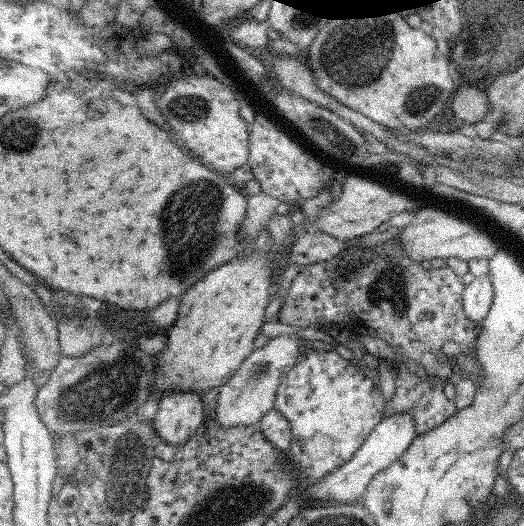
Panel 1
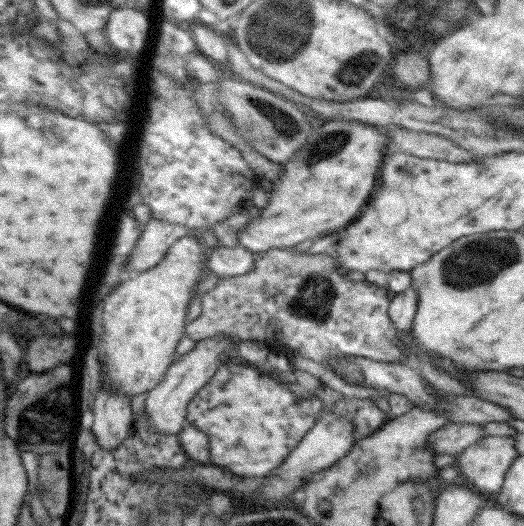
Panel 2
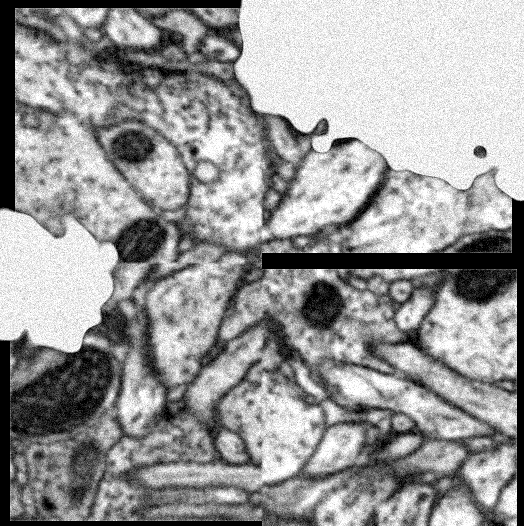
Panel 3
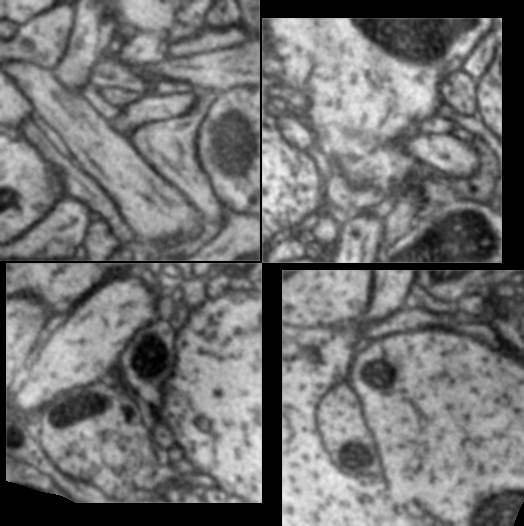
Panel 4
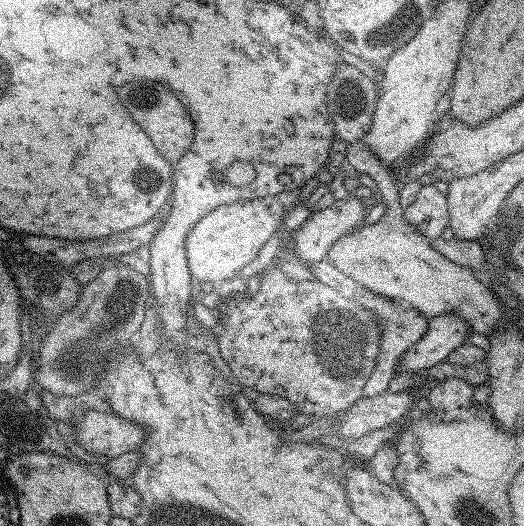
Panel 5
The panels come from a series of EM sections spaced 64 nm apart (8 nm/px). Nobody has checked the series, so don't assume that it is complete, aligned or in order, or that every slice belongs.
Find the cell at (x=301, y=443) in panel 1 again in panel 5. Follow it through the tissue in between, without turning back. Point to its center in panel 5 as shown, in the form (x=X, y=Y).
(x=300, y=341)

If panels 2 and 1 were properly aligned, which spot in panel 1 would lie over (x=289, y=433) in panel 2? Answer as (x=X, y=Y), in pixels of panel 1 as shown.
(x=365, y=423)

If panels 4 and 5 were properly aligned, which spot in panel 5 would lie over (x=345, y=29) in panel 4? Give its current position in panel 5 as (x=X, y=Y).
(x=254, y=518)

